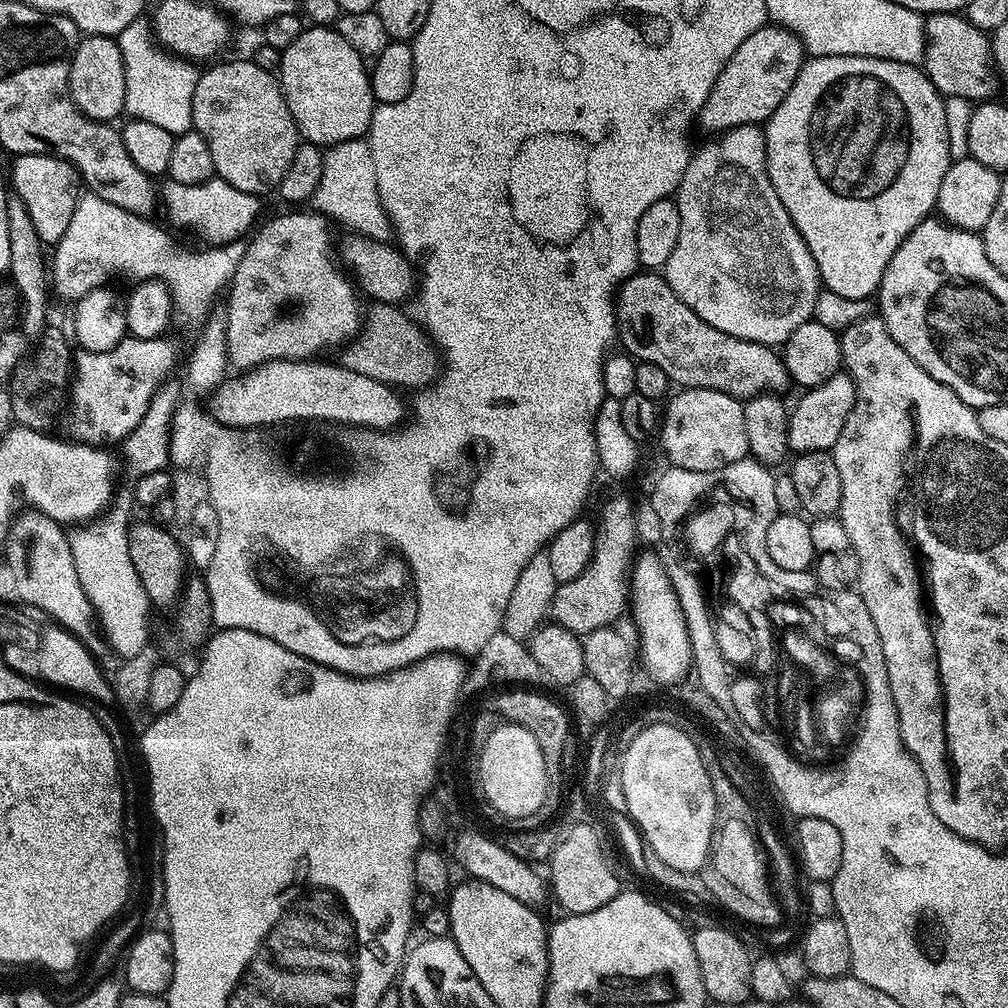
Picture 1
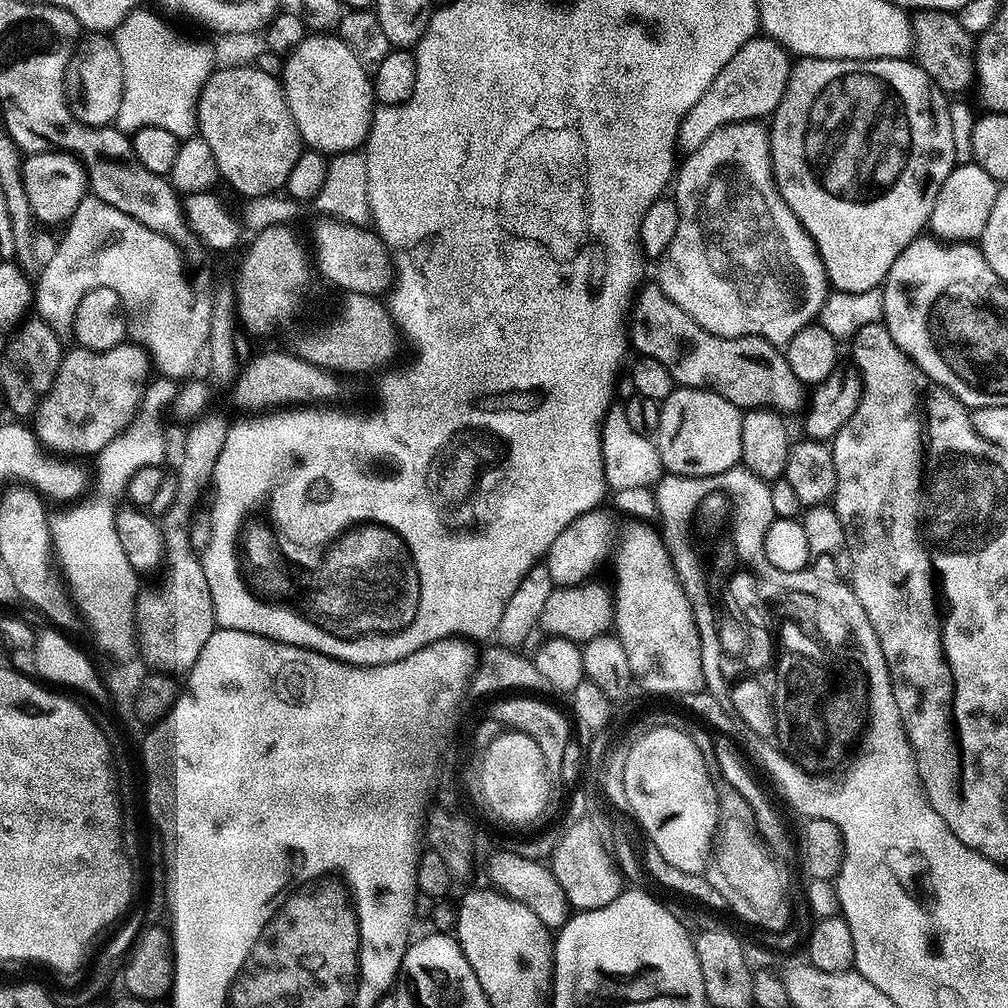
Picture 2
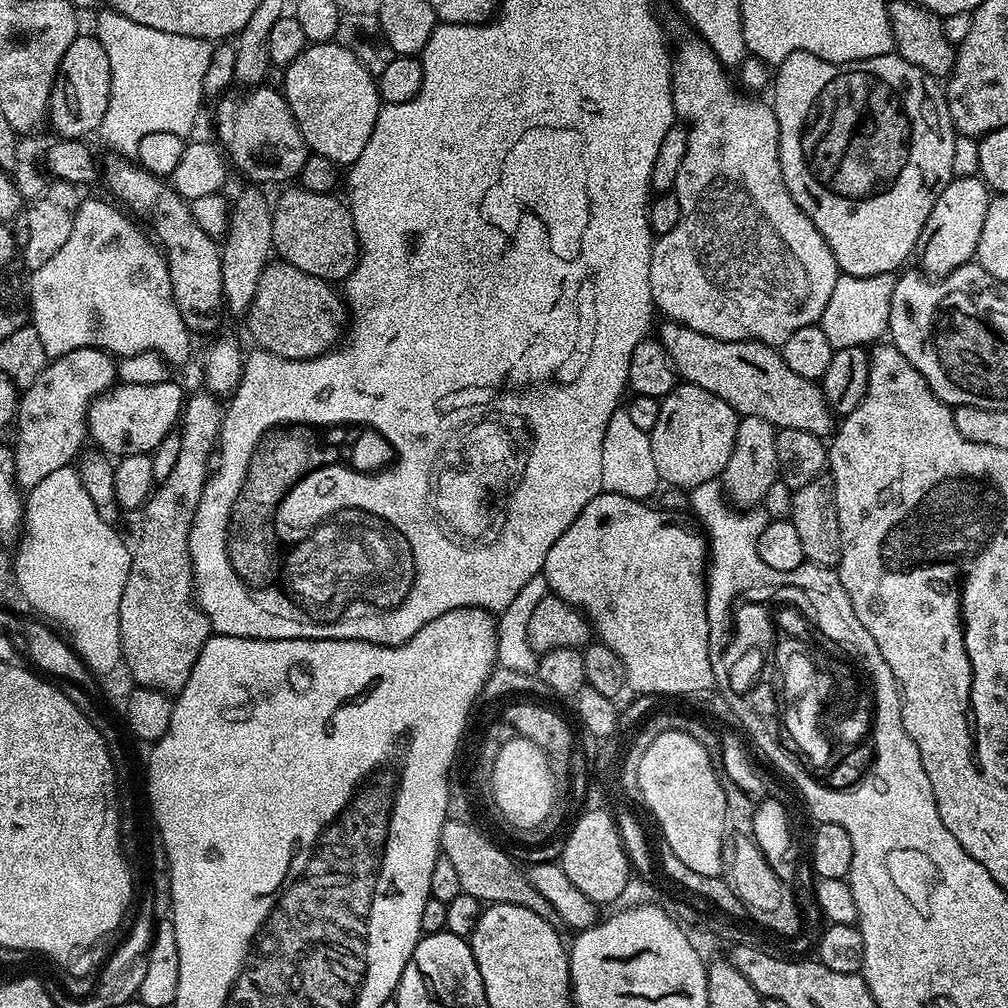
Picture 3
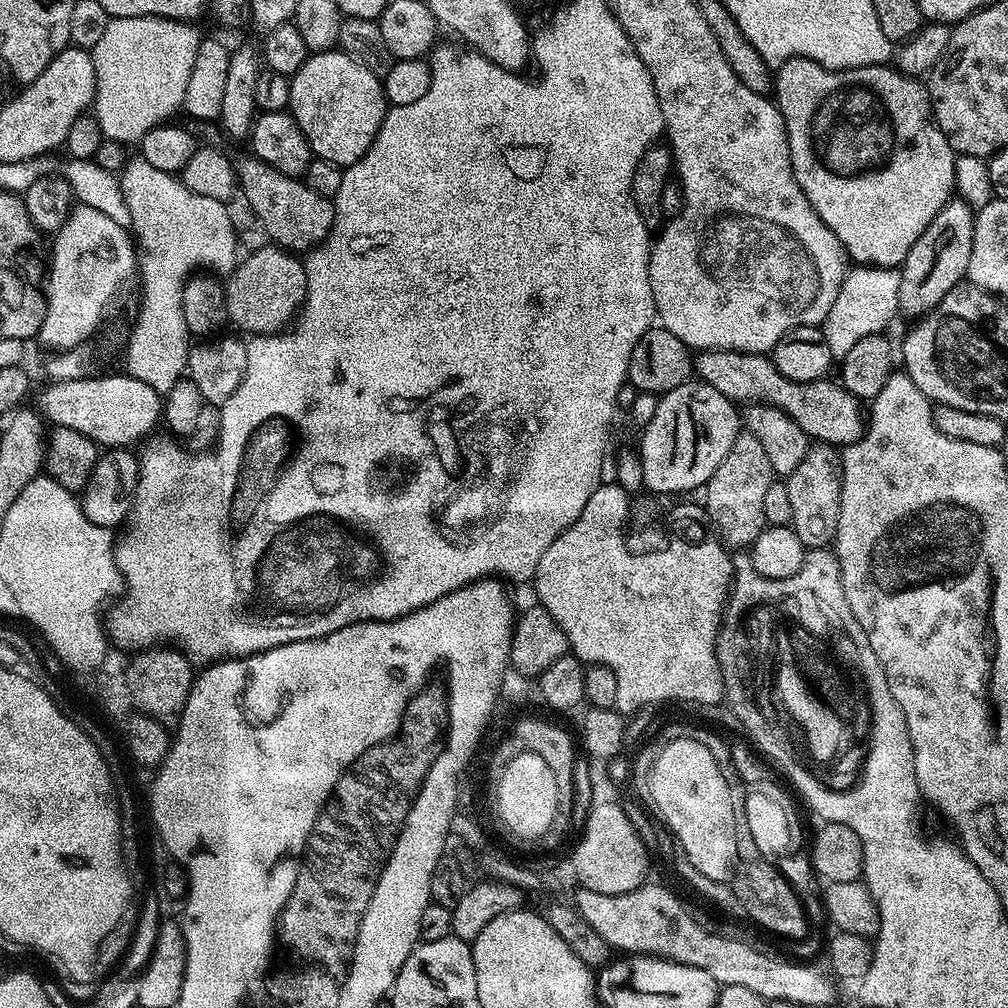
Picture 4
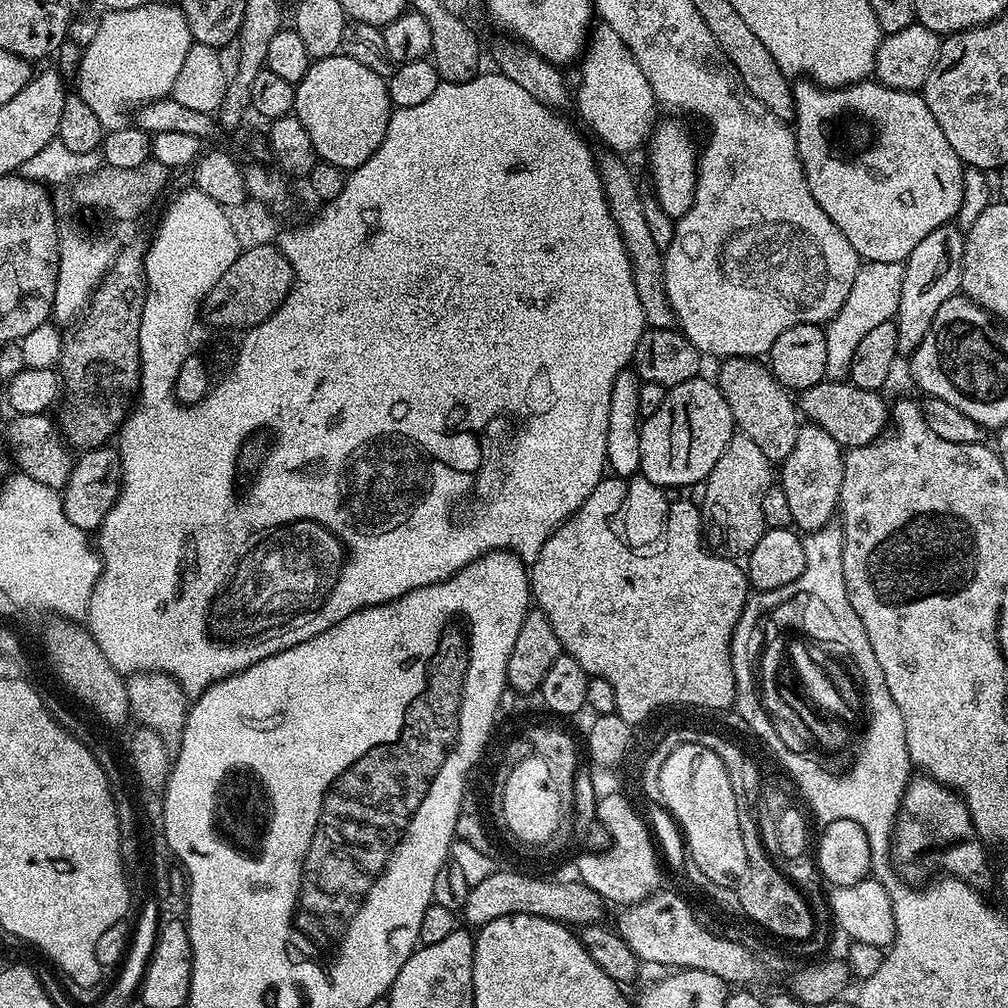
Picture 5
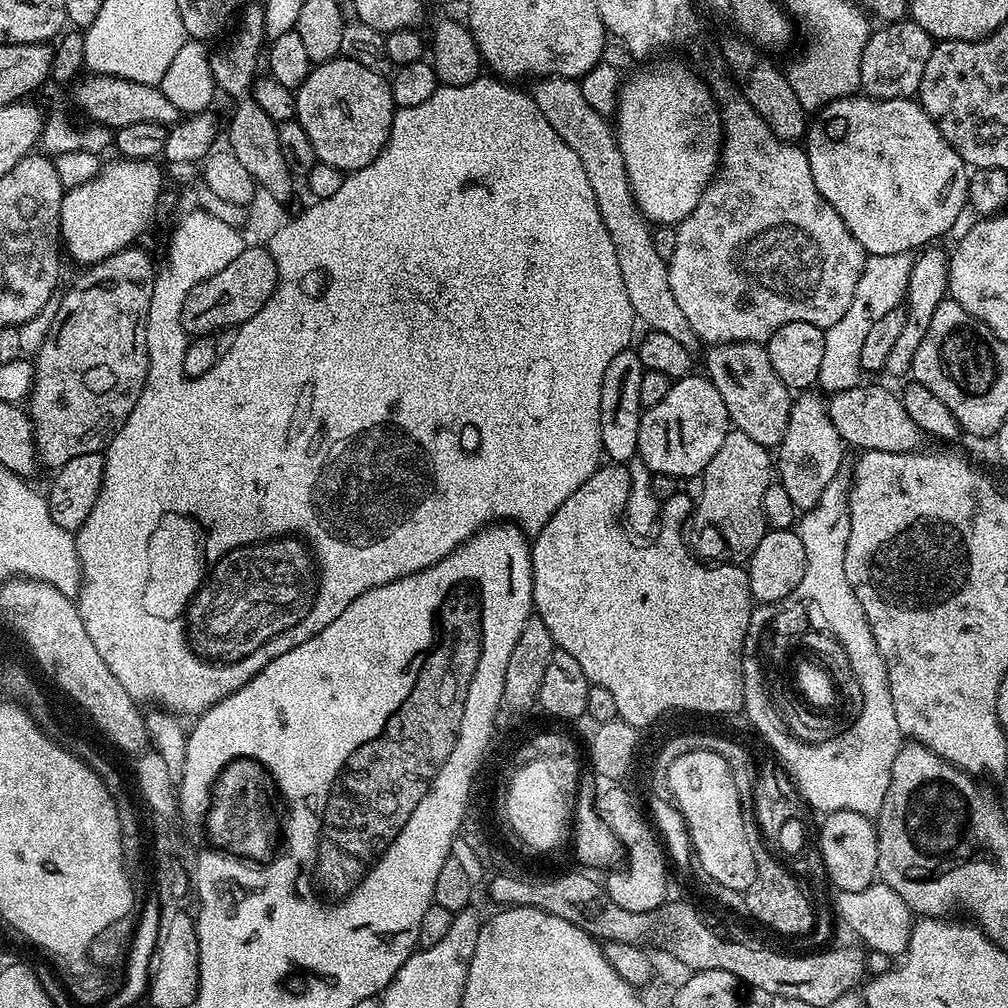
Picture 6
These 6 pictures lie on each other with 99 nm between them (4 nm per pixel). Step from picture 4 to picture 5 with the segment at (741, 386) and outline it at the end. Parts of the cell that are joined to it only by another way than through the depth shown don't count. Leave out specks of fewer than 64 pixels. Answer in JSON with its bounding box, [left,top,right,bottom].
[798,382,890,450]

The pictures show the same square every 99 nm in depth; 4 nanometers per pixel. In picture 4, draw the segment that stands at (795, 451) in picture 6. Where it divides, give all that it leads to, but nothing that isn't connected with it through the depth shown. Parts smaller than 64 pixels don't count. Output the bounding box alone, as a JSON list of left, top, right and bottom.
[786,443,842,550]

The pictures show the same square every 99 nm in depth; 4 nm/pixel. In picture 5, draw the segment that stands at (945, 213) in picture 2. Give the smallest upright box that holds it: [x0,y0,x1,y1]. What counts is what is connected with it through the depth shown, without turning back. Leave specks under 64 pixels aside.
[894,226,965,357]

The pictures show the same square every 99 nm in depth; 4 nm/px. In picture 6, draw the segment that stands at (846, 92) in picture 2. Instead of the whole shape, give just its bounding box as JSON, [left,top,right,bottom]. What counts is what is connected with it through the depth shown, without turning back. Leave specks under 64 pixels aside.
[806,94,969,256]

